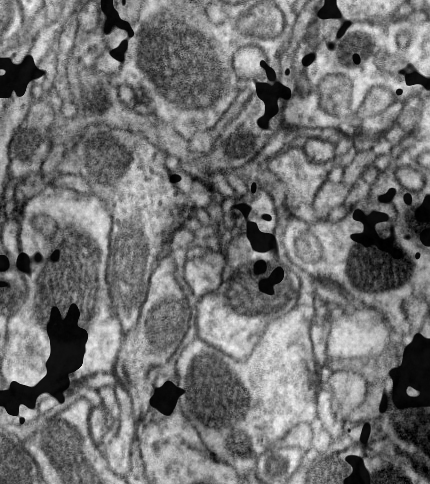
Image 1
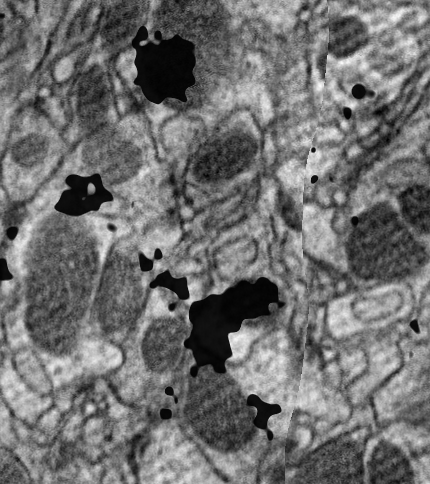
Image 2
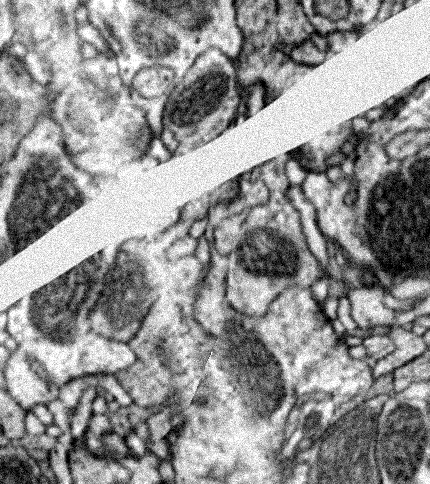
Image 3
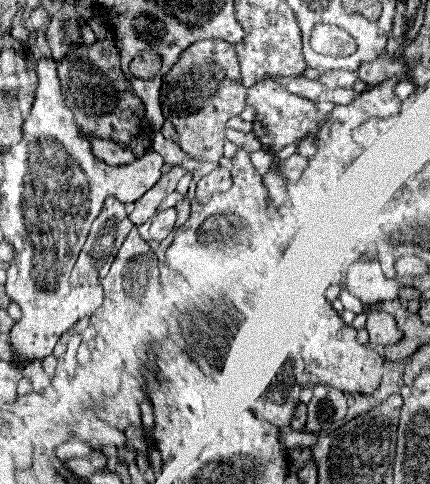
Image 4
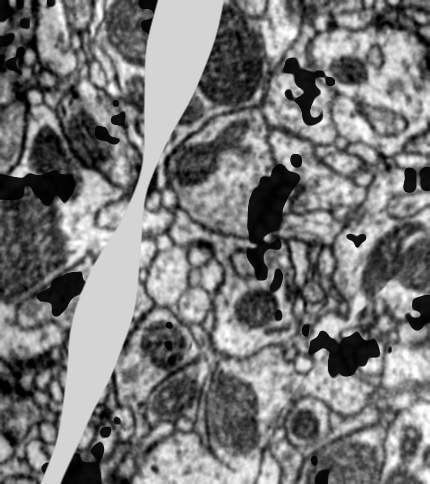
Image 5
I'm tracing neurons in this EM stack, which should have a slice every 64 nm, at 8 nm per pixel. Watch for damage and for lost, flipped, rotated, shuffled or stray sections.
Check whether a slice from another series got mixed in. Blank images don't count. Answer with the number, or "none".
none

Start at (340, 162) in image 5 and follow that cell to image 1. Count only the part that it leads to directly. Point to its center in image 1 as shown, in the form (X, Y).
(319, 152)

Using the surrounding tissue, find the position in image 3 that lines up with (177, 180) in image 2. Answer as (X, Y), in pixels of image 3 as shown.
(154, 125)

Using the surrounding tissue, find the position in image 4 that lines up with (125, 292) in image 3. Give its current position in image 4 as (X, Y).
(106, 238)

